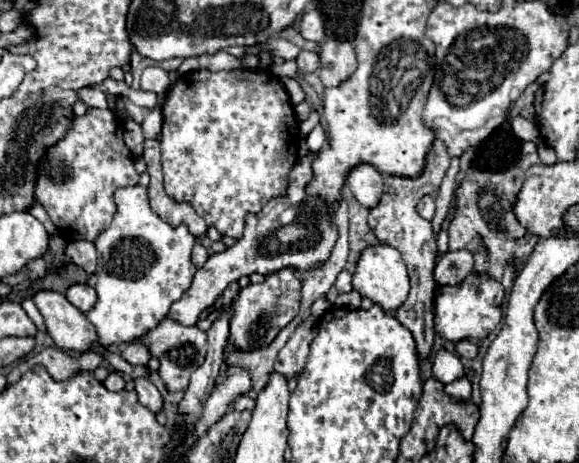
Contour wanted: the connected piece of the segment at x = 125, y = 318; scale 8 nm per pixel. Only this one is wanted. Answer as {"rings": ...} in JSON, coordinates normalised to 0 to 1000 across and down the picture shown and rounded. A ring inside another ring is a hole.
{"rings":[[[223,402],[199,415],[202,462],[192,488],[168,514],[168,652],[150,674],[150,691],[168,713],[168,743],[185,752],[192,743],[226,739],[268,708],[292,674],[299,648],[330,618],[340,579],[330,566],[337,514],[320,484],[295,492],[261,449],[254,406]]]}

